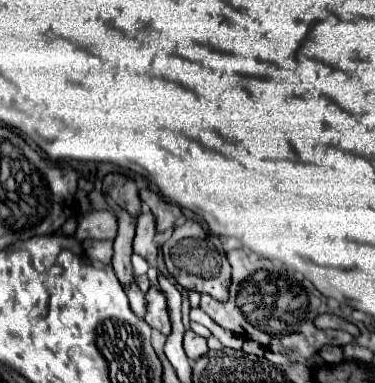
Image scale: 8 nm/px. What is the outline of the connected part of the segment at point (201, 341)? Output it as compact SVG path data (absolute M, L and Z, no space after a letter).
M188 329L188 331L184 333L184 351L186 351L186 355L188 355L190 359L200 359L202 355L208 353L206 339Z

